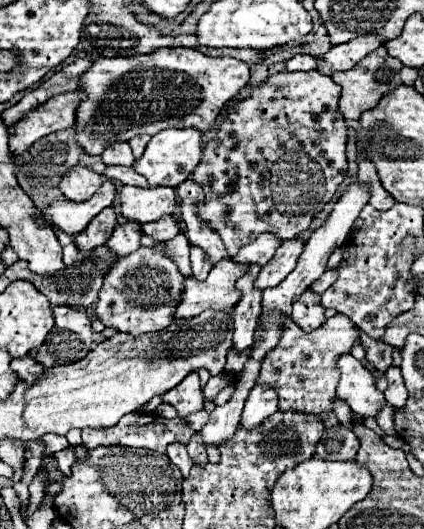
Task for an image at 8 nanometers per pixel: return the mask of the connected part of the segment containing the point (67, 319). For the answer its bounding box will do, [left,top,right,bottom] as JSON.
[28,307,92,367]

